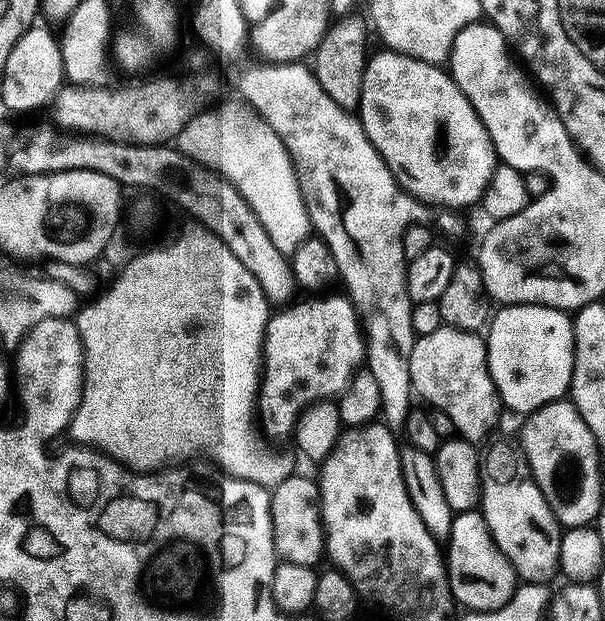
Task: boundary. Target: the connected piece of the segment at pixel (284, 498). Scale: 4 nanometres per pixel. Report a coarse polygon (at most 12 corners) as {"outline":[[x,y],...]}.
{"outline":[[293,474],[271,489],[281,561],[326,556],[320,486]]}

